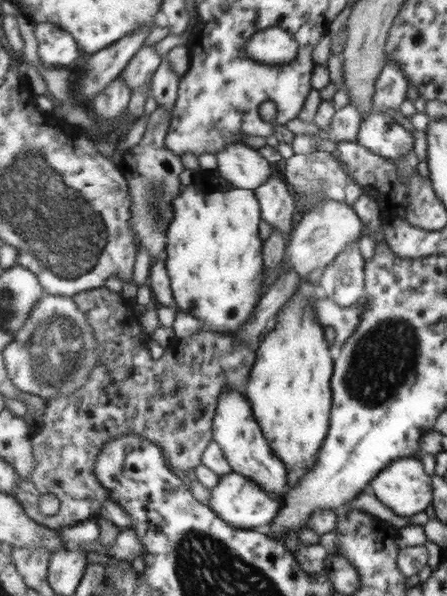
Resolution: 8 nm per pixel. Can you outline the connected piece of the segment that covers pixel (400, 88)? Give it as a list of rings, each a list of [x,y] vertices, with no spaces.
[[[396,61],[386,63],[377,80],[374,113],[385,113],[386,110],[400,110],[408,94],[409,78]]]

